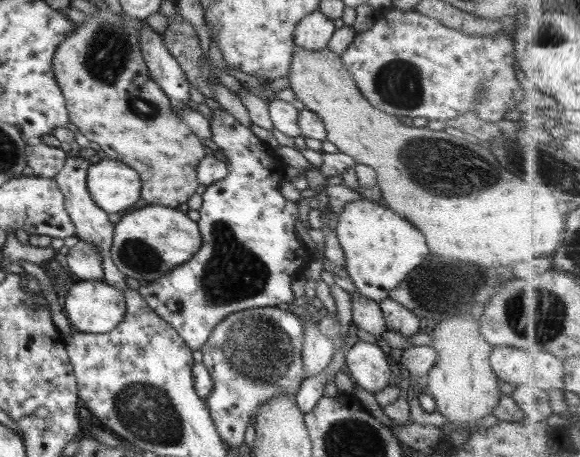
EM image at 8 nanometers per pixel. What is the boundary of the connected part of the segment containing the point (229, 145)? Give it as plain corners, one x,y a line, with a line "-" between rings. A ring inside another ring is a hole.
218,108
212,111
214,117
209,119
212,132
211,139
227,157
226,165
228,166
229,174
216,183
207,186
206,191
202,194
203,202
202,207
199,209
200,219
197,221
203,241
201,248
199,252
183,264
182,267
178,266
176,270
169,271
166,275
163,275
162,278
156,279
156,281
151,282
147,287
140,287
138,290
142,299
146,300
146,303
164,321
168,322
178,332
178,335
182,336
182,339
192,351
198,351
218,323
231,313
250,309
250,307
280,307
292,304
295,299
294,293
292,292
292,275
302,272
308,264
314,262
314,254
295,236
294,224
296,220
299,219
298,204
297,202
292,202
284,198
279,190
281,182
285,180
285,168
287,166
284,161
274,154
274,149
260,141
250,128
246,128
246,126
240,124
240,122
226,110

